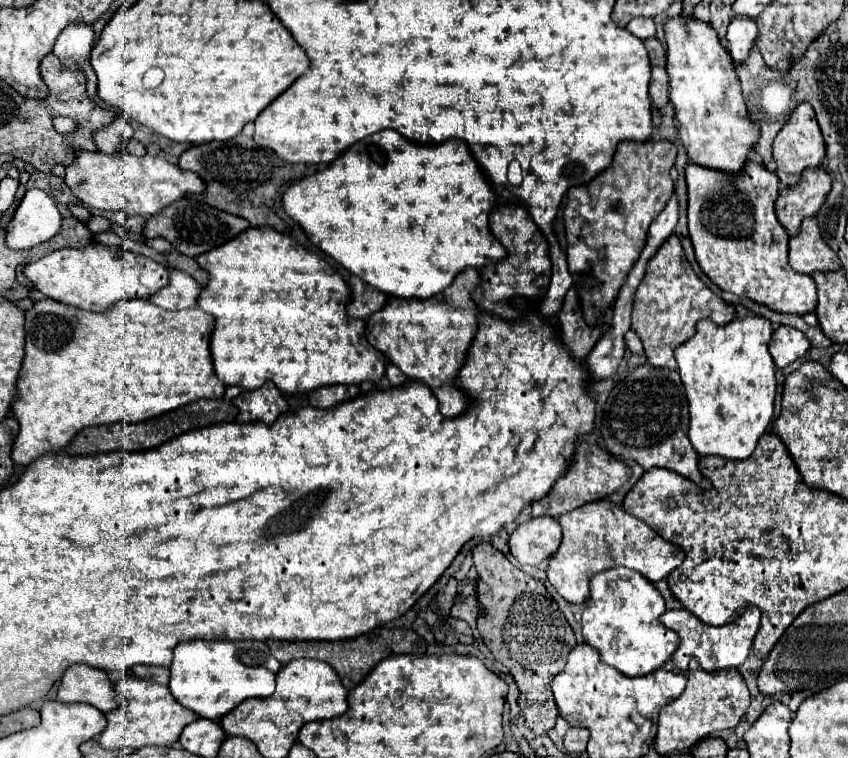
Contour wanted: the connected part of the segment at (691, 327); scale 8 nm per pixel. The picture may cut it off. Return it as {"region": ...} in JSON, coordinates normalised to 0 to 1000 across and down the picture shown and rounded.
{"region":[[[791,310],[765,344],[763,360],[749,387],[744,434],[756,445],[763,476],[775,484],[798,487],[794,460],[820,439],[820,426],[824,421],[838,421],[846,429],[855,429],[867,421],[867,405],[841,387],[813,350],[803,318],[798,310]]]}

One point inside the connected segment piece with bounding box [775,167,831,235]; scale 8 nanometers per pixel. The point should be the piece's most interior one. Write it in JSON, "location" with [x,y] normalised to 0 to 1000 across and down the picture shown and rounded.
{"location":[938,268]}

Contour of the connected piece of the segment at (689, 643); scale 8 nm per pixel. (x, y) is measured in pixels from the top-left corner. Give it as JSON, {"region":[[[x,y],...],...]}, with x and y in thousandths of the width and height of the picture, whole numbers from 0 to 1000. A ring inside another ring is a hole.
{"region":[[[881,801],[879,809],[874,814],[869,814],[869,819],[864,822],[857,822],[853,827],[838,827],[838,825],[829,825],[829,819],[824,819],[817,809],[813,809],[810,803],[791,803],[791,806],[784,806],[779,811],[779,822],[787,827],[787,830],[794,830],[803,848],[801,848],[801,856],[796,859],[794,864],[794,877],[796,877],[796,869],[808,869],[810,867],[822,867],[824,872],[824,880],[829,885],[848,885],[848,883],[857,883],[857,880],[874,880],[876,872],[881,869],[883,859],[886,859],[886,851],[888,851],[888,840],[893,838],[893,830],[895,830],[895,817],[897,817],[897,806],[893,801]]]}

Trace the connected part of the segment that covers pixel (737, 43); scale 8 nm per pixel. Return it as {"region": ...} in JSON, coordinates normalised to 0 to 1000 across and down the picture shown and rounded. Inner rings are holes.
{"region":[[[867,20],[862,25],[862,30],[857,36],[857,59],[860,59],[860,70],[867,83],[879,80],[879,75],[883,73],[886,62],[893,54],[893,46],[895,46],[895,38],[893,38],[888,22]]]}

